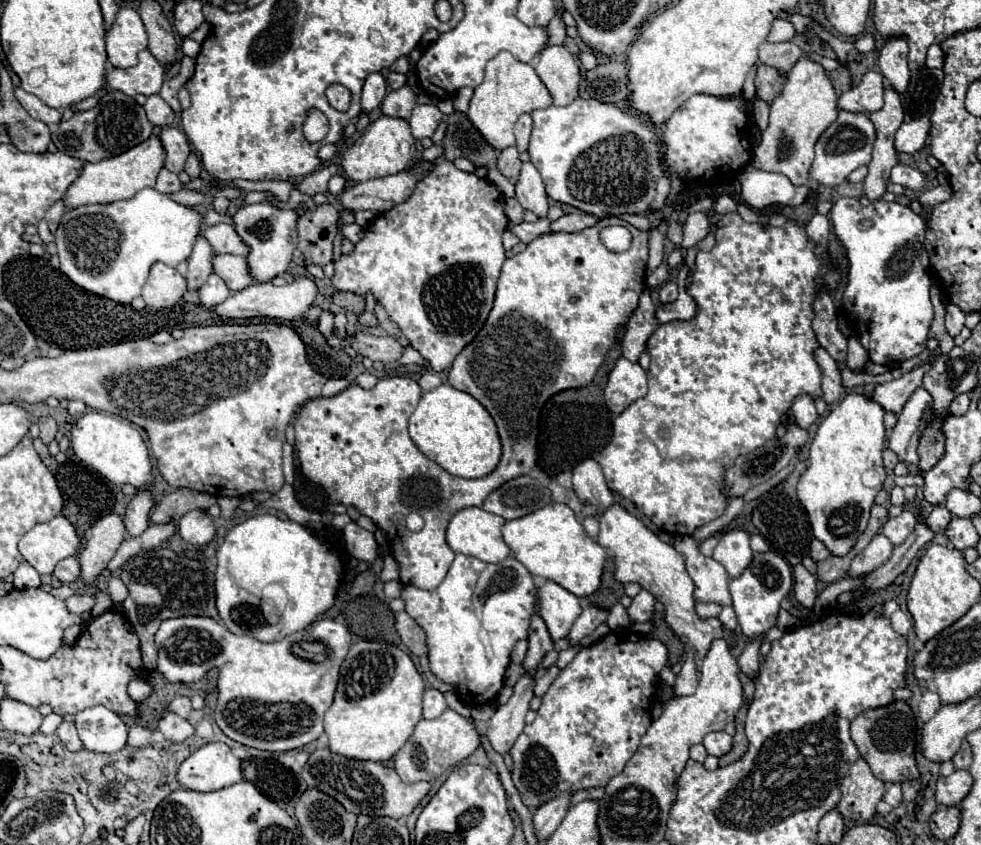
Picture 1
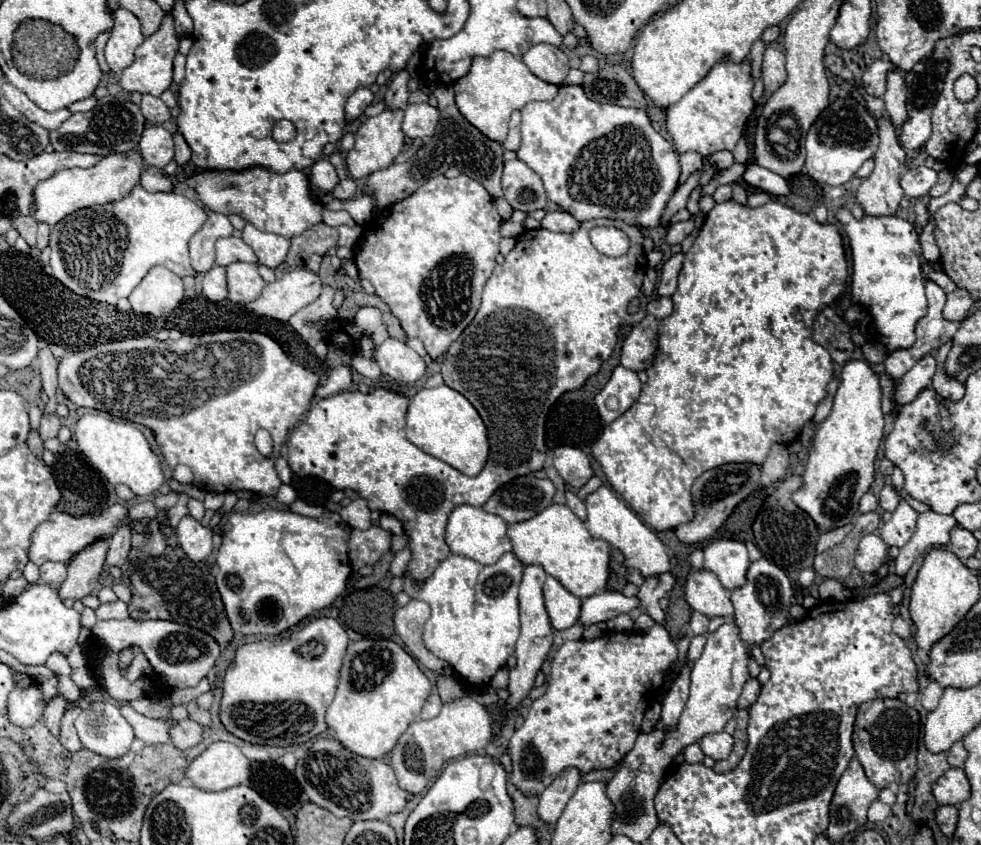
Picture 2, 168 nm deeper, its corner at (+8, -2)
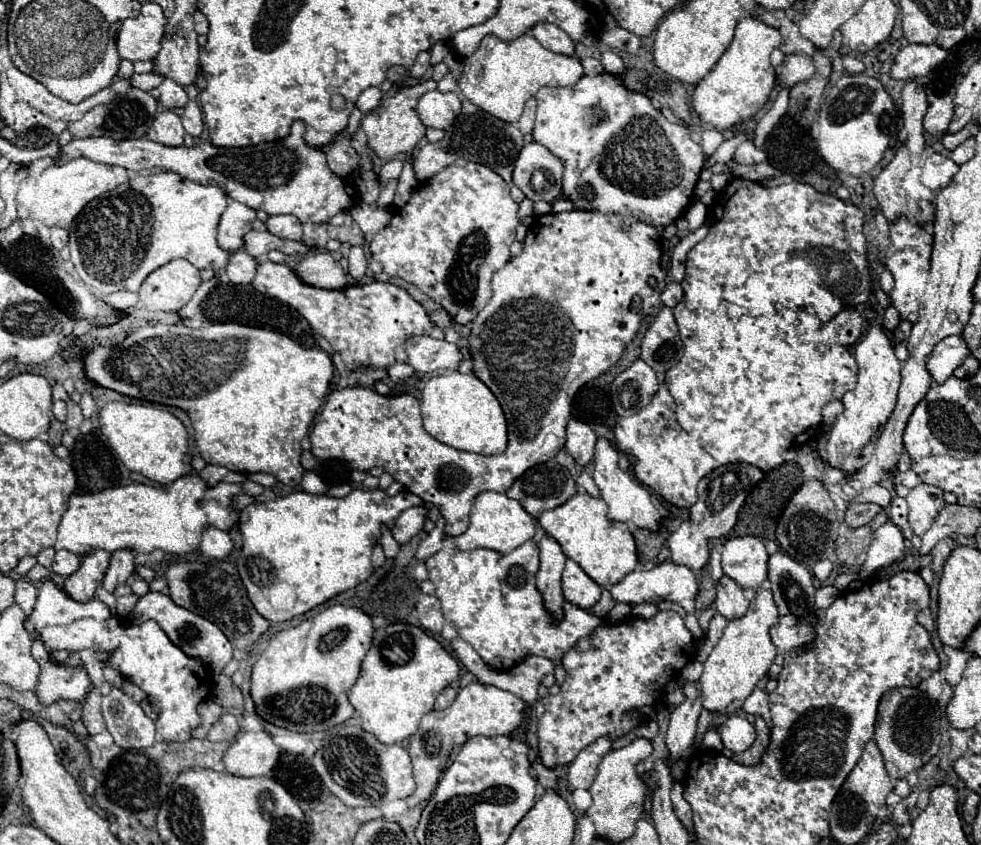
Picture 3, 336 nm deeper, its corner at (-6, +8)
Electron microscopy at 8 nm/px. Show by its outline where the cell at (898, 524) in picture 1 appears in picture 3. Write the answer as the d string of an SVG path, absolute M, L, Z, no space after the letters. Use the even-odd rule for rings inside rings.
M918 484L912 488L906 496L908 502L908 522L914 530L914 534L922 536L934 522L936 514L942 510L944 500L942 500L942 490L928 486L928 484Z

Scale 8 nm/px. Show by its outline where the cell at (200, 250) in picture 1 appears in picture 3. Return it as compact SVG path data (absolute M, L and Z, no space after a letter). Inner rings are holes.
M228 198L226 210L222 212L222 218L220 218L218 230L216 230L218 246L226 252L234 252L234 250L242 248L242 236L250 230L250 224L254 218L256 218L254 210Z

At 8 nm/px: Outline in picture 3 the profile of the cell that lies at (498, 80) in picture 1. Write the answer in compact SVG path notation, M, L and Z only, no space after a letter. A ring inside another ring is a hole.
M524 34L512 42L502 42L494 36L482 40L478 52L464 62L464 70L458 82L458 94L478 108L494 114L502 122L516 124L524 112L524 104L542 86L568 88L582 76L580 60L554 54L546 50L538 40Z

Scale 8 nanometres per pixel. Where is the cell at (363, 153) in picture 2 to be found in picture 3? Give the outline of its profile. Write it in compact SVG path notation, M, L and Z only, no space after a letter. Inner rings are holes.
M428 80L422 82L418 86L410 86L410 88L402 88L400 92L396 92L392 98L386 98L380 102L380 108L374 112L368 112L362 120L362 128L368 134L368 148L382 160L392 160L398 154L404 154L408 150L412 150L426 134L426 126L420 122L418 112L416 112L416 102L418 98L428 92L434 90L436 82Z

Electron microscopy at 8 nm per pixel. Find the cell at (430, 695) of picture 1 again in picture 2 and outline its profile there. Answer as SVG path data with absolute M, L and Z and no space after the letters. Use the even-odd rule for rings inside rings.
M432 692L432 694L428 696L424 708L422 708L420 718L434 718L434 716L440 712L440 708L442 708L442 700L440 700L440 696L438 696L436 692Z

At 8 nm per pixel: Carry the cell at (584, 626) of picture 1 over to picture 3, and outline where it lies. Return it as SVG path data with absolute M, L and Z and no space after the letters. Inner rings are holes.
M666 562L662 566L656 566L652 570L632 570L630 574L626 574L620 582L616 582L612 588L610 588L610 594L614 598L614 602L624 602L624 604L642 604L642 602L660 602L660 600L670 600L670 602L679 603L686 613L694 614L699 618L702 614L702 610L696 610L695 601L693 599L696 596L696 580L694 580L694 574L684 568L684 566L676 566L672 562Z

